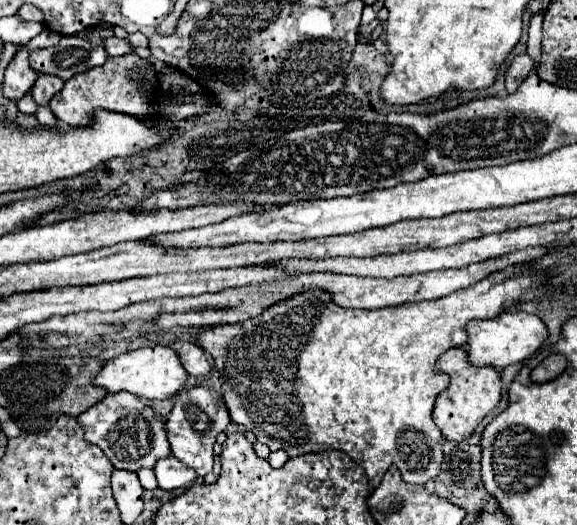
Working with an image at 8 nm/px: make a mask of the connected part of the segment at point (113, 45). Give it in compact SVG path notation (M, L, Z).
M115 36L105 38L105 40L103 40L103 48L105 48L105 52L107 52L109 56L123 56L125 52L131 52L129 42L123 40L123 38L115 38Z

